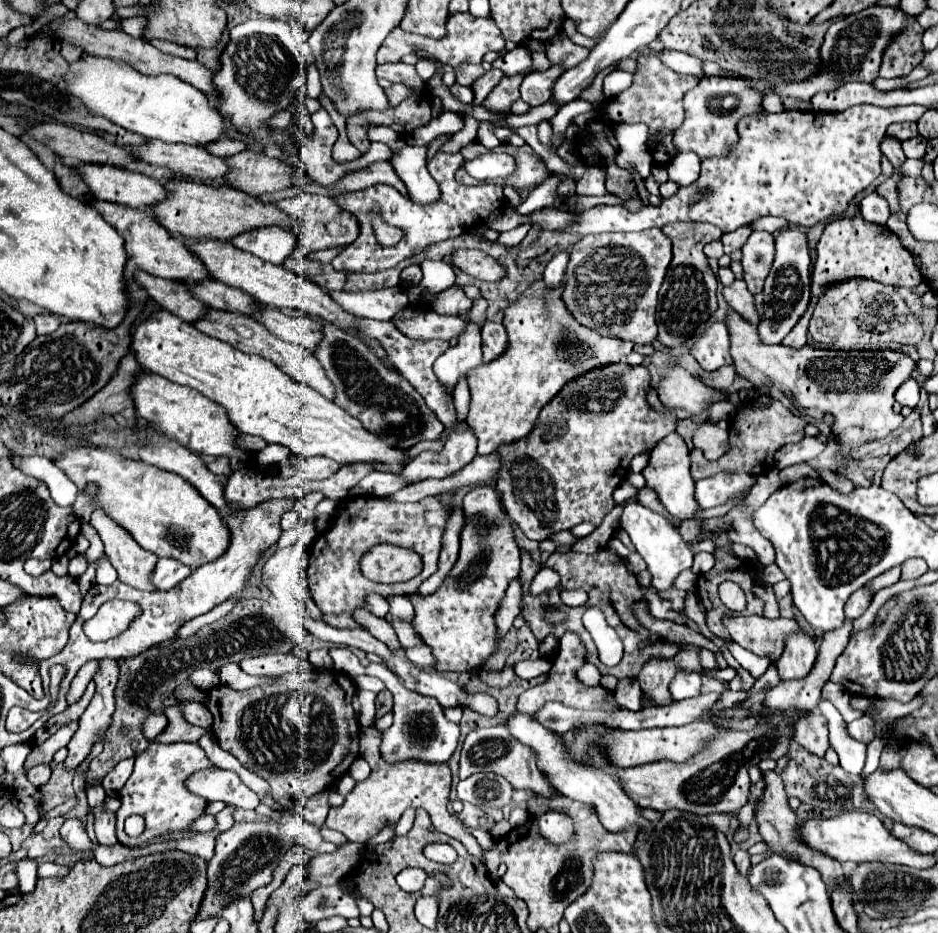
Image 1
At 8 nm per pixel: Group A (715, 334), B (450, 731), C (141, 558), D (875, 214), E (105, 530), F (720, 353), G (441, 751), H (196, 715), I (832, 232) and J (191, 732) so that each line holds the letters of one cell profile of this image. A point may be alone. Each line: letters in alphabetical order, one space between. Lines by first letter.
A F
B G
C E
D
H
I
J

